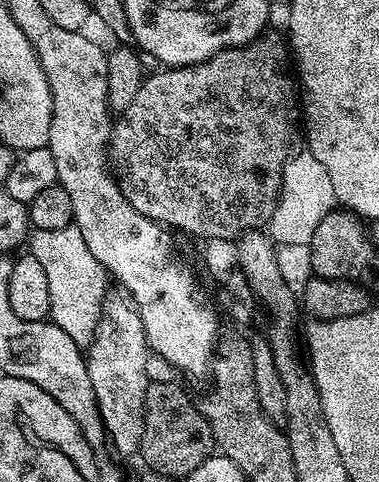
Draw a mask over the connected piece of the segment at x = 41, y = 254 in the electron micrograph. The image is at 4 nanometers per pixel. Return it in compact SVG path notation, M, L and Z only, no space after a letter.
M74 225L56 228L52 232L34 230L28 238L29 253L40 260L44 273L48 276L48 293L52 295L50 318L76 344L83 348L90 345L97 332L97 324L101 320L102 305L108 293L108 275L106 269L88 252L88 244L84 244L84 236L80 236L80 228Z

